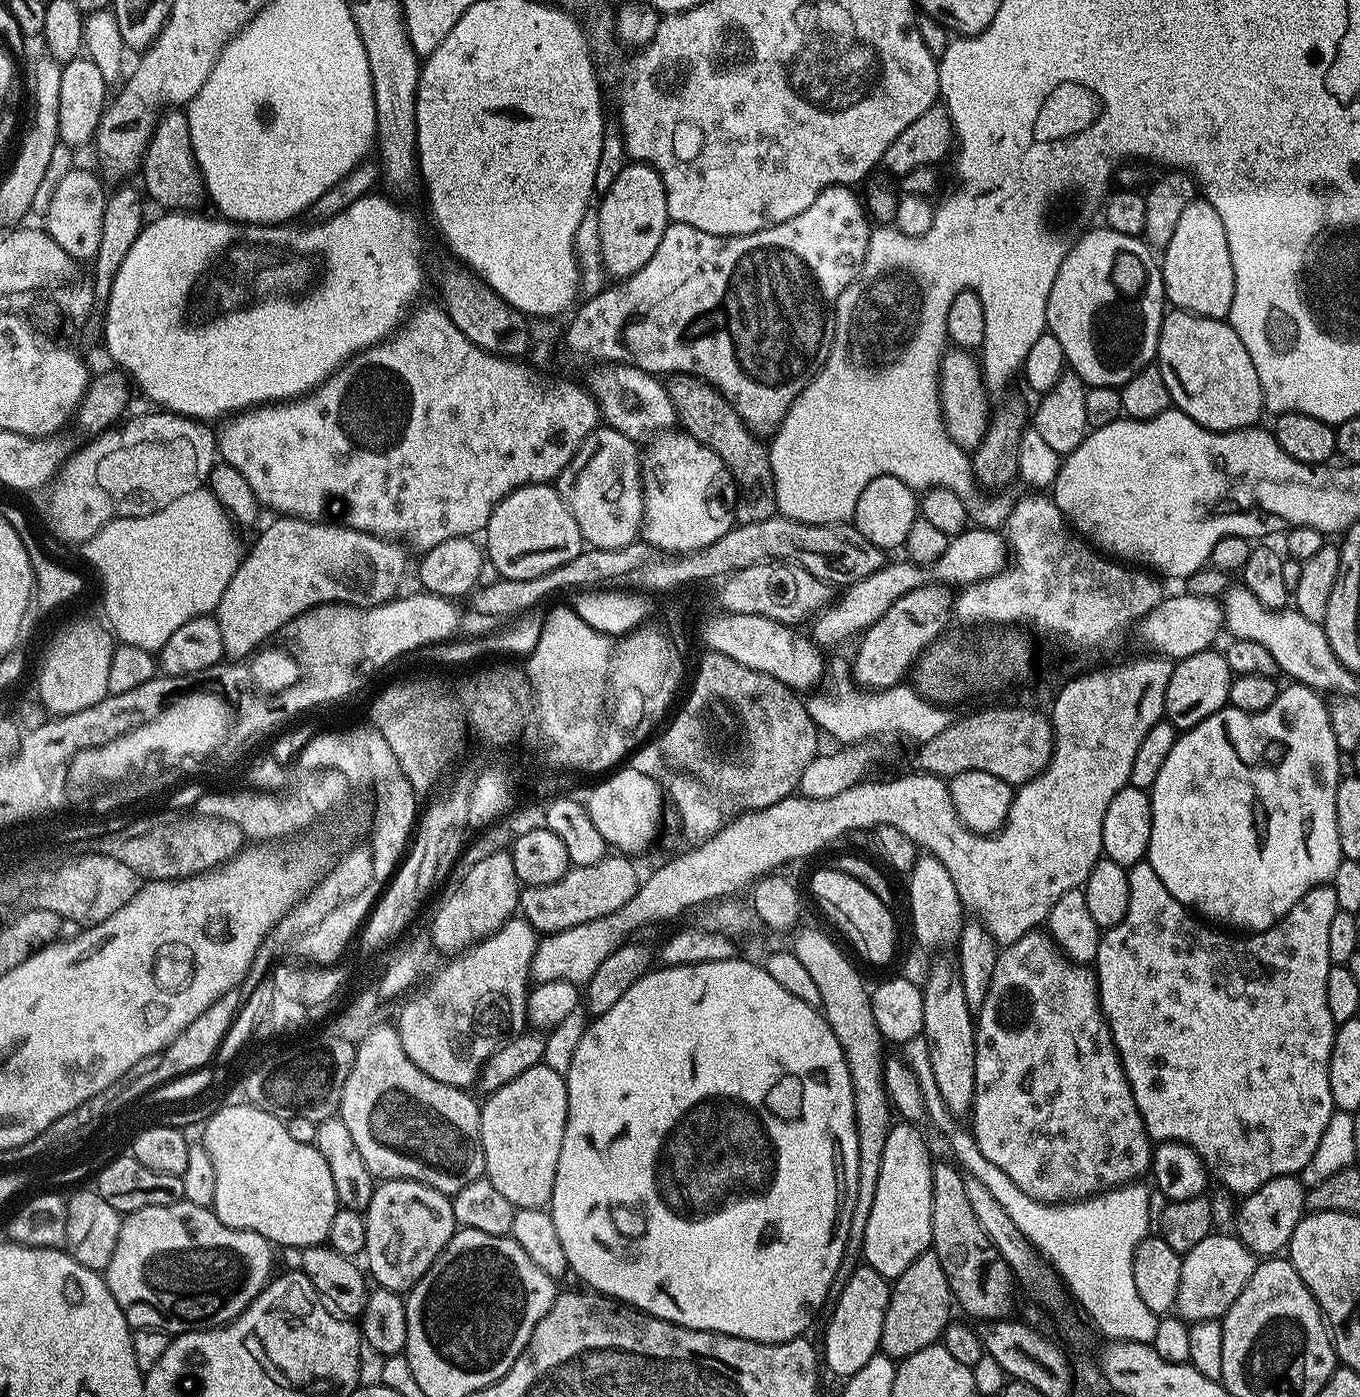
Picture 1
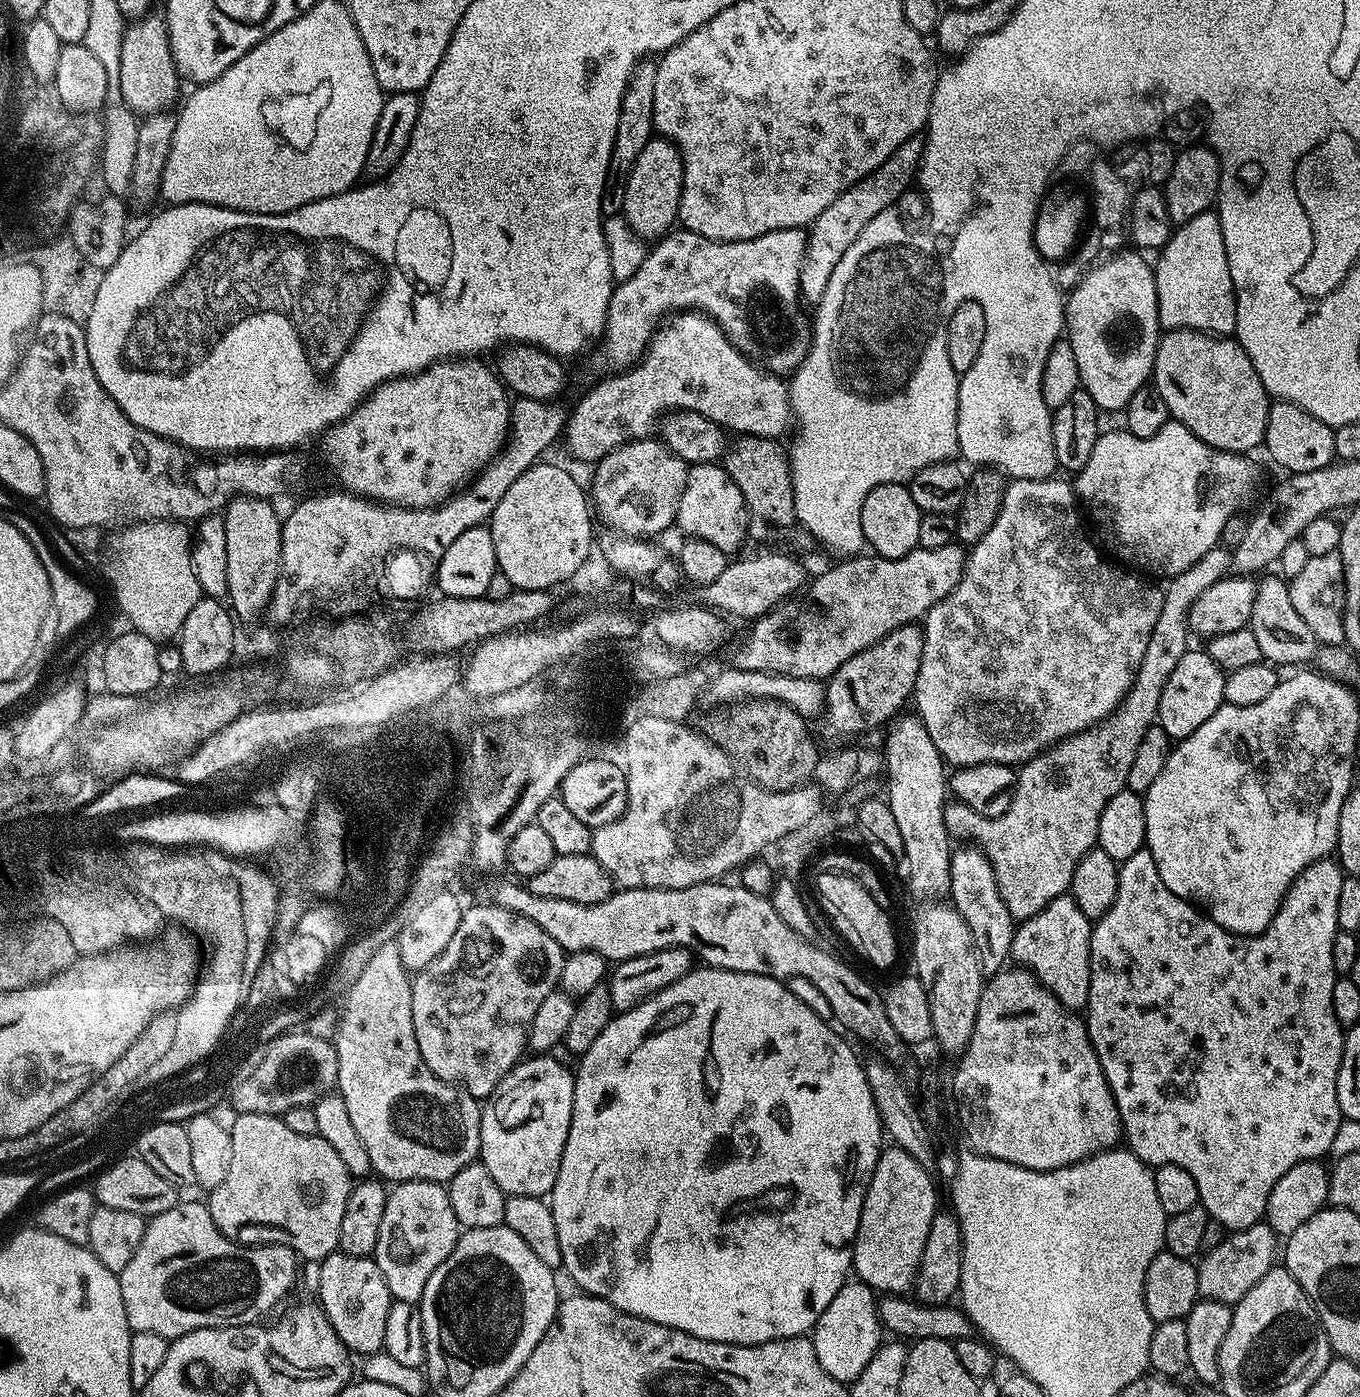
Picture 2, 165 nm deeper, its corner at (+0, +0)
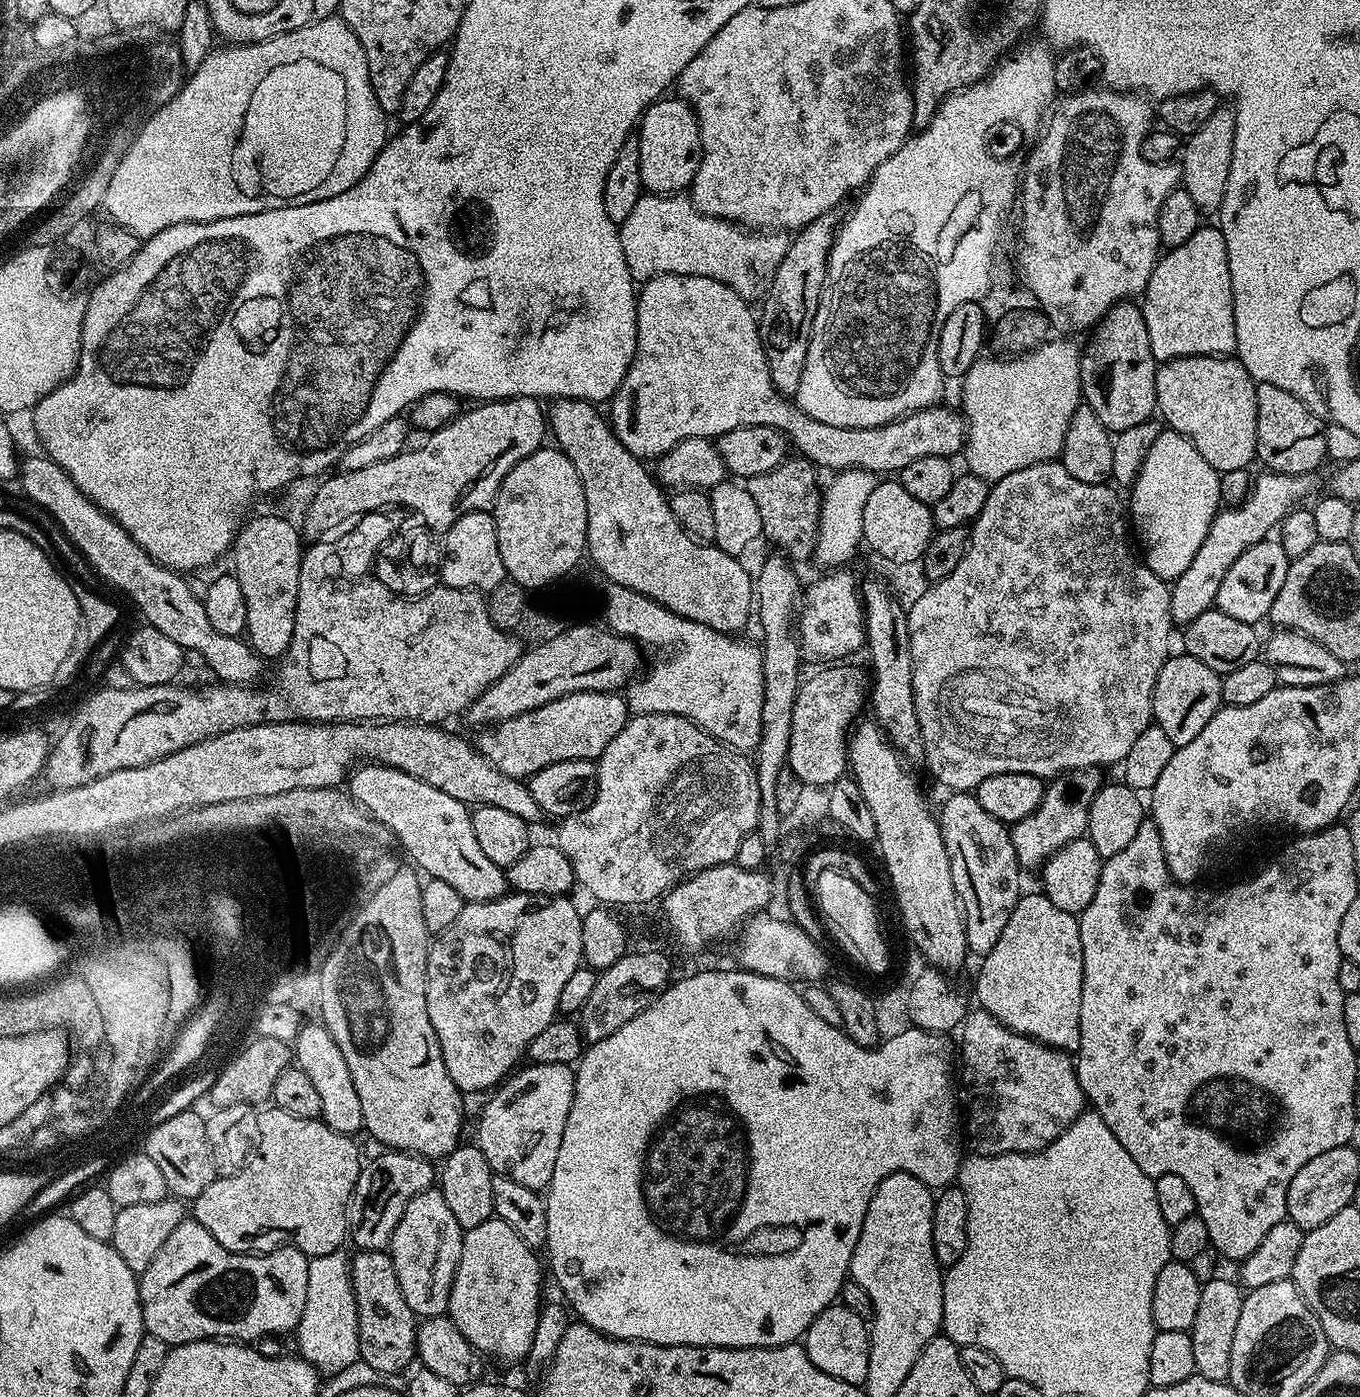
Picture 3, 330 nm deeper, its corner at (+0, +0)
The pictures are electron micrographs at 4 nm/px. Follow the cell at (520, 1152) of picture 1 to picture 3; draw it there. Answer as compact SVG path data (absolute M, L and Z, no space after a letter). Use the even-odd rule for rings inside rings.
M529 1063L527 1067L513 1071L487 1097L488 1105L480 1116L480 1129L474 1140L482 1154L486 1154L486 1162L490 1162L495 1175L514 1178L514 1182L522 1182L522 1186L544 1190L552 1181L558 1146L562 1146L562 1130L566 1130L566 1118L570 1114L576 1093L576 1074L567 1064Z

